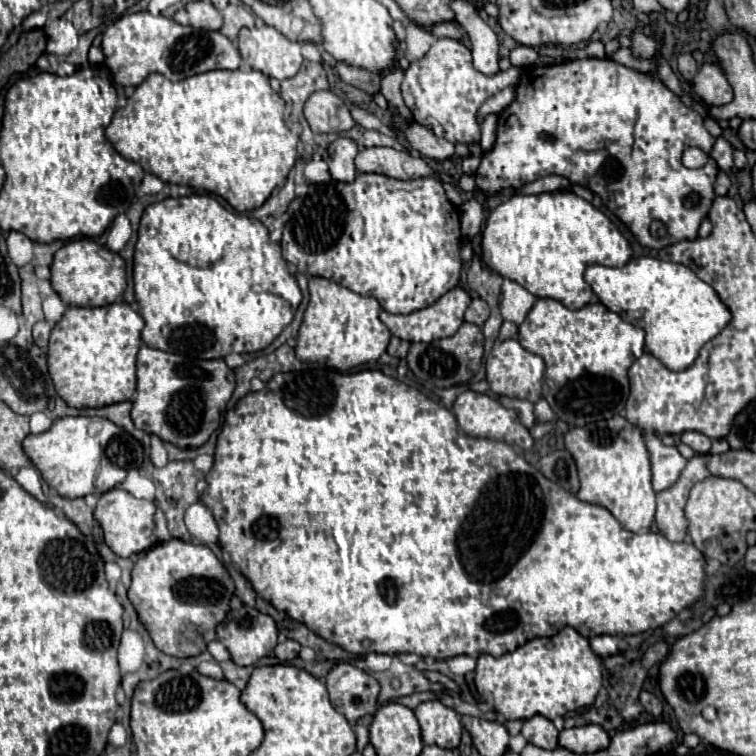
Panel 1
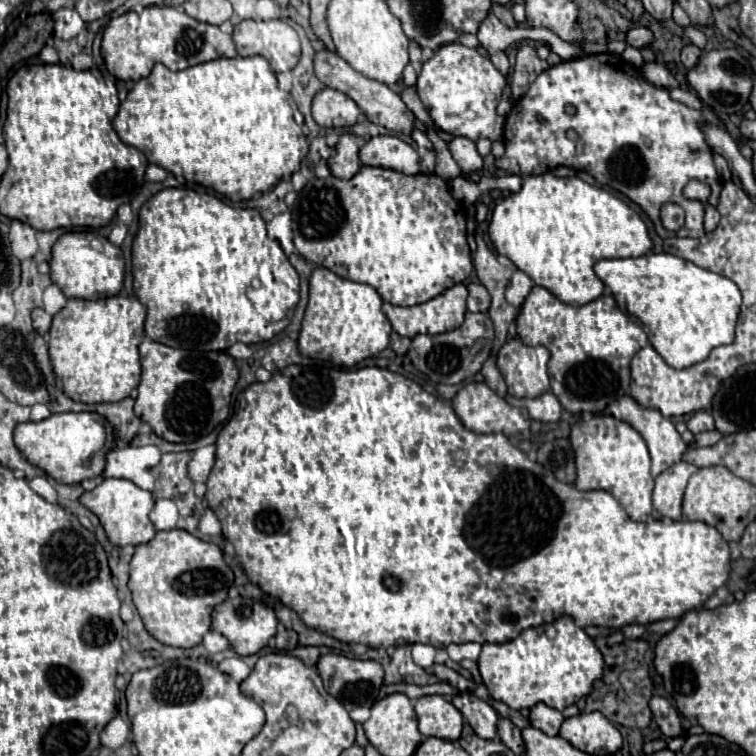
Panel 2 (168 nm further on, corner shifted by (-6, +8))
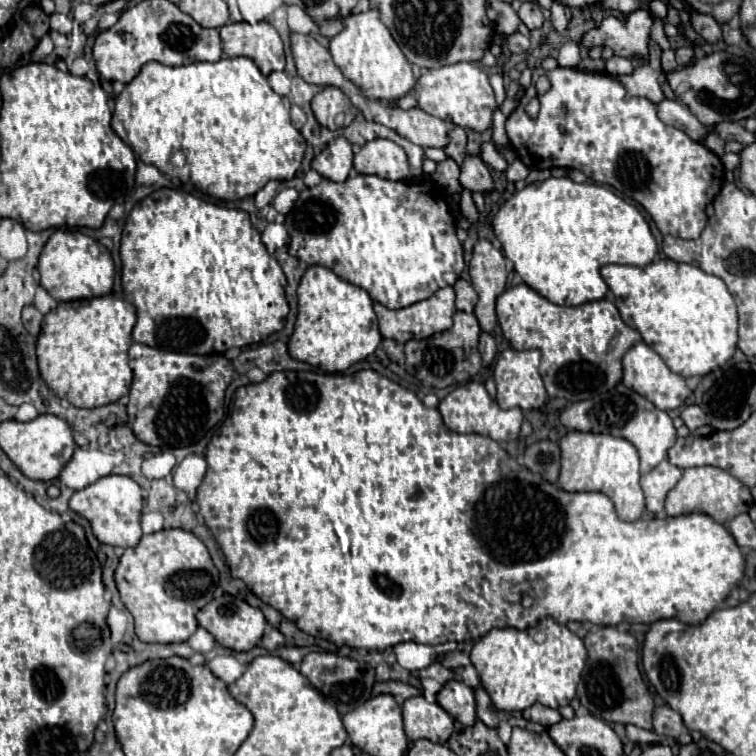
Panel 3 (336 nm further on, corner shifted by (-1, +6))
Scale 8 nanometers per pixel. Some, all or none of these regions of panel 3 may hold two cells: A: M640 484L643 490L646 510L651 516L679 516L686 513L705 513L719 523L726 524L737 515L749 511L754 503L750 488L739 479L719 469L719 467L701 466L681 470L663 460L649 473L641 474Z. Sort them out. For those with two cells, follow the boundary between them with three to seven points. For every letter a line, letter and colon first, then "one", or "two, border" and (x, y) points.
A: two, border (683, 470), (678, 480), (666, 493), (663, 506), (664, 512)

